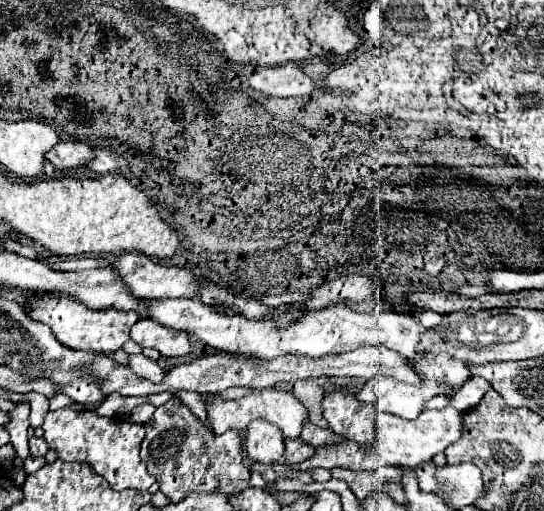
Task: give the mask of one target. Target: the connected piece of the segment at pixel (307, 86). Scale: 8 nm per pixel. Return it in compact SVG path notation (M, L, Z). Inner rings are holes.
M288 62L282 66L270 66L248 80L250 88L260 90L268 96L308 96L315 89L314 82L298 68L298 64Z

